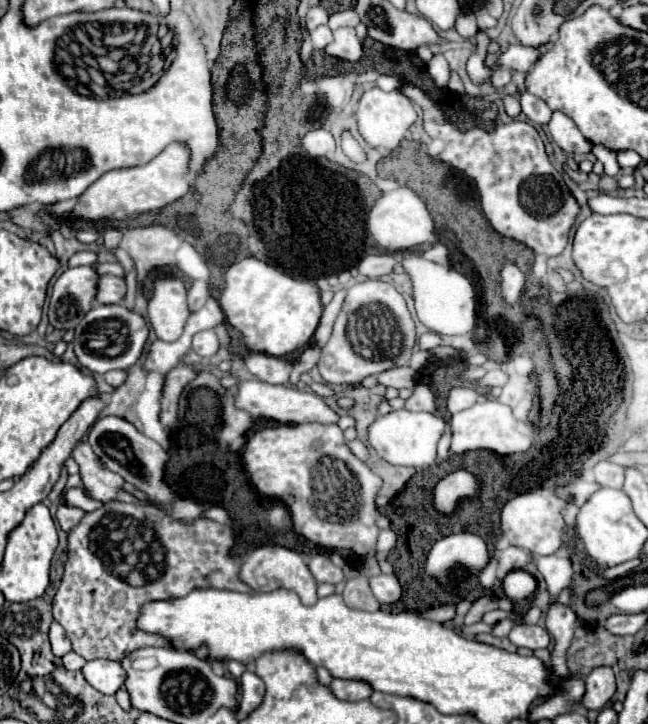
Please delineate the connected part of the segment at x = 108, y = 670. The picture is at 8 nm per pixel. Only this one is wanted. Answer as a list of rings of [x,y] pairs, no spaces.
[[[90,660],[84,664],[82,674],[90,686],[106,694],[116,694],[116,690],[122,686],[122,680],[126,678],[122,666],[112,660]]]

